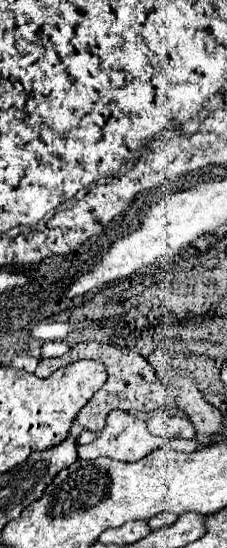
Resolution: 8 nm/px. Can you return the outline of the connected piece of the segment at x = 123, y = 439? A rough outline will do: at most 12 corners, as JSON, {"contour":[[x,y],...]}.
{"contour":[[111,412],[101,436],[77,446],[83,460],[137,462],[165,440],[143,420]]}

